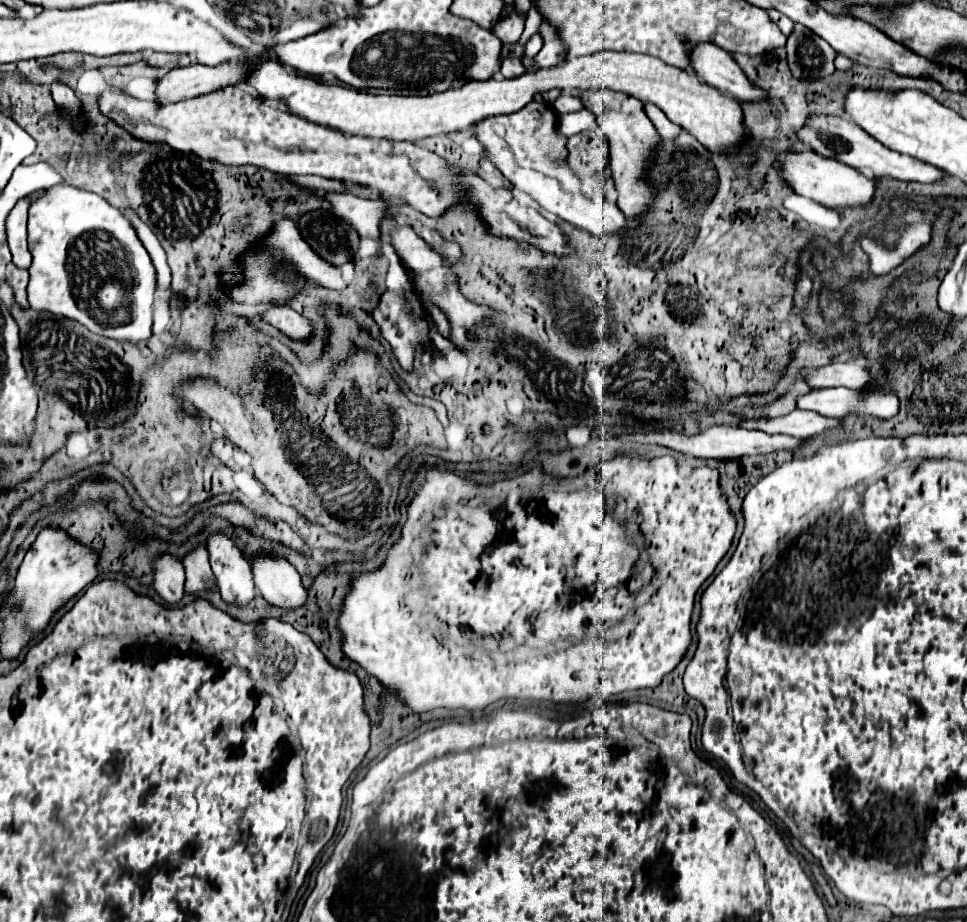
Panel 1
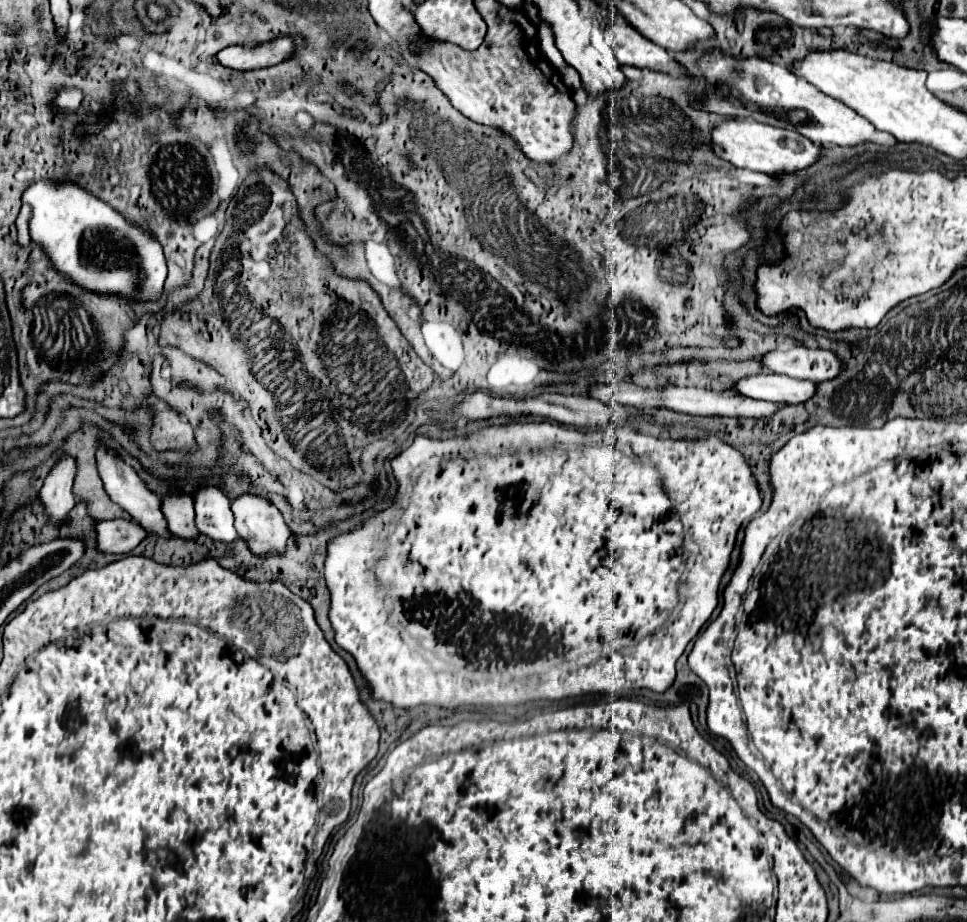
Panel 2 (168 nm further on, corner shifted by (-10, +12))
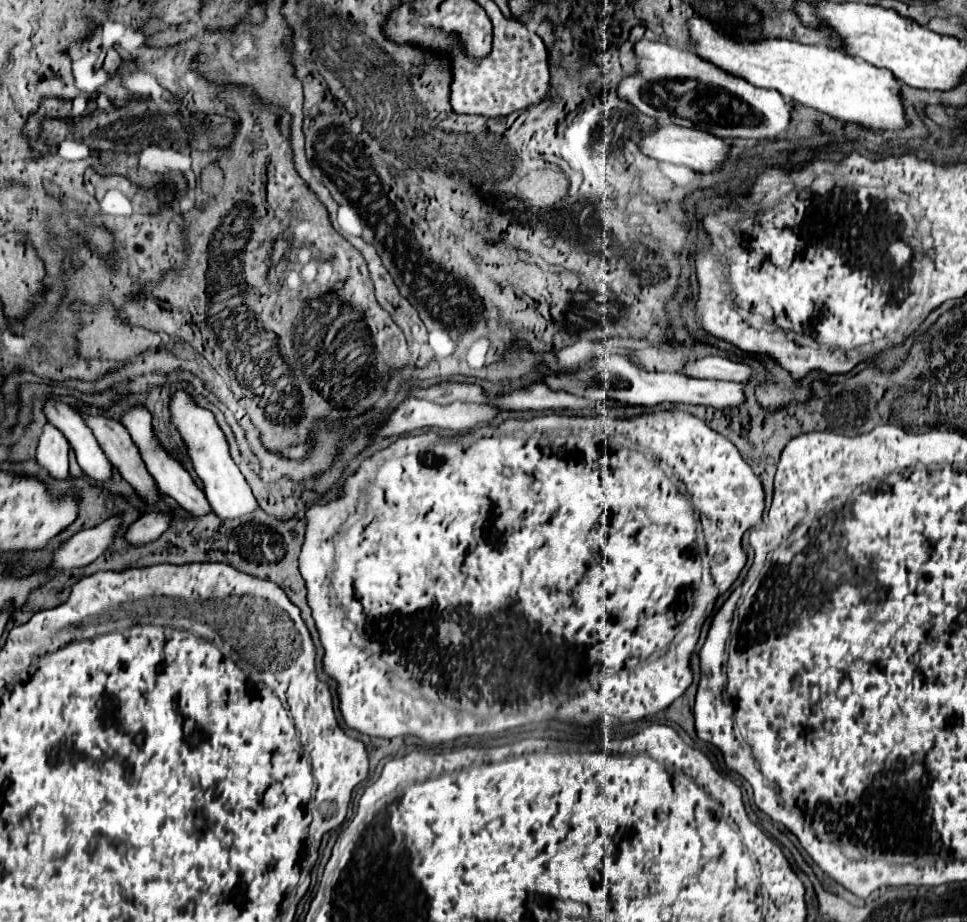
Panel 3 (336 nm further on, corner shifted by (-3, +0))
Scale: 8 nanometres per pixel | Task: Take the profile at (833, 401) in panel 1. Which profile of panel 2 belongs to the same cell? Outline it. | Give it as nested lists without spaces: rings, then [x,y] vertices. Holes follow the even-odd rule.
[[[766,374],[742,378],[734,390],[754,400],[802,404],[816,394],[816,384],[810,380],[798,380],[782,374]]]

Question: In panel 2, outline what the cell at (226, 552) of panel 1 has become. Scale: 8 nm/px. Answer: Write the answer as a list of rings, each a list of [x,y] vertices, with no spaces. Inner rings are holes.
[[[200,488],[194,498],[194,510],[198,530],[208,538],[224,544],[234,544],[240,538],[238,530],[234,528],[230,500],[224,496],[220,488]]]

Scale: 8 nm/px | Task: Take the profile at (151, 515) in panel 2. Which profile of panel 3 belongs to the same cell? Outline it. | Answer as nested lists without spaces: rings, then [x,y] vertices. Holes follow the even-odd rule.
[[[43,400],[43,412],[45,418],[65,434],[77,454],[79,466],[89,478],[99,482],[111,478],[109,460],[103,456],[103,450],[99,448],[95,436],[91,436],[91,430],[83,424],[81,416],[69,404],[61,400]]]

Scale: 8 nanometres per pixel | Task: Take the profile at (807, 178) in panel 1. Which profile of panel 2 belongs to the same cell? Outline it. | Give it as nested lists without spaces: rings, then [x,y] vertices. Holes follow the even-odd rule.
[[[734,120],[734,122],[720,124],[712,132],[712,142],[718,156],[724,158],[726,162],[732,162],[738,168],[756,170],[770,176],[796,174],[800,170],[806,170],[818,164],[818,160],[824,158],[824,148],[820,144],[814,144],[806,136],[792,130],[750,122],[750,120]]]

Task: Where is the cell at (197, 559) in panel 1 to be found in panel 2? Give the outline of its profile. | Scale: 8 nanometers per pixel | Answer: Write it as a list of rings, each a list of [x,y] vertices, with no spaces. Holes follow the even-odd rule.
[[[168,496],[162,502],[162,510],[164,510],[166,520],[170,522],[170,532],[174,532],[176,536],[182,536],[186,540],[200,536],[200,530],[196,528],[196,514],[194,514],[192,498]]]

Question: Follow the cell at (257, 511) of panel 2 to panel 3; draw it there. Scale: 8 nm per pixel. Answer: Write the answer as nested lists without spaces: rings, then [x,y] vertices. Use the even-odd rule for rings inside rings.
[[[177,390],[169,398],[169,414],[171,414],[171,424],[177,428],[177,432],[181,434],[181,438],[183,438],[183,442],[187,446],[187,454],[191,458],[191,464],[193,464],[197,476],[205,484],[205,496],[207,496],[207,500],[211,504],[211,510],[221,520],[253,512],[259,504],[257,504],[255,496],[251,494],[251,488],[245,482],[243,474],[235,466],[235,462],[233,462],[233,458],[229,454],[229,444],[225,440],[225,434],[217,426],[213,412],[197,406],[189,392]]]

